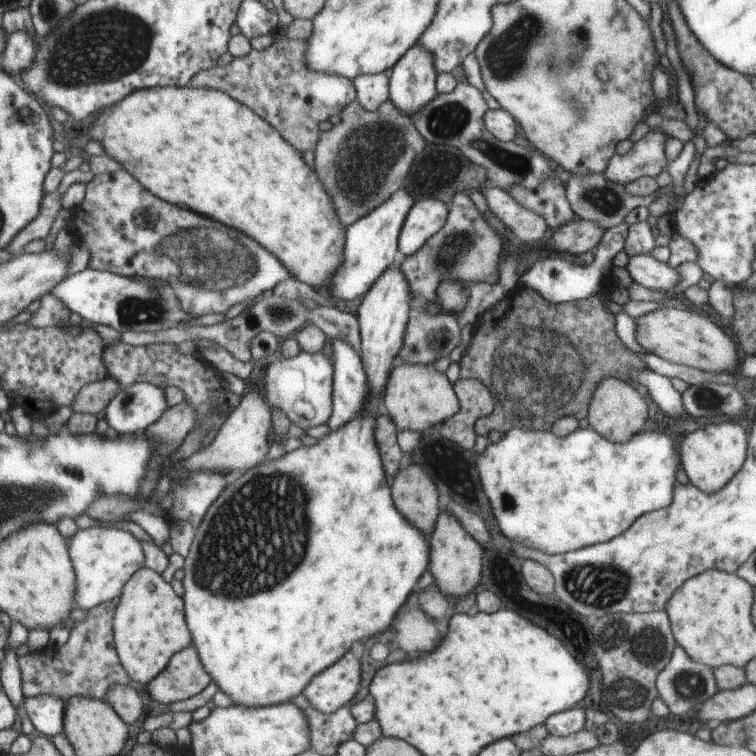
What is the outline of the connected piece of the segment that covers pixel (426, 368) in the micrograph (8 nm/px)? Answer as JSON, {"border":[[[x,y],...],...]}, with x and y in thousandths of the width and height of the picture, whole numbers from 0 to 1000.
{"border":[[[532,480],[521,484],[511,509],[508,536],[526,570],[550,569],[556,573],[598,553],[608,544],[599,508],[590,495],[578,491],[573,483],[561,481]]]}

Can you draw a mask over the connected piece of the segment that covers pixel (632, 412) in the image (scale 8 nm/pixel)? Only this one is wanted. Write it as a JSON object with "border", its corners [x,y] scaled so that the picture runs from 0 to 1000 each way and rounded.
{"border":[[[817,497],[796,500],[783,519],[783,529],[778,540],[779,565],[786,566],[794,577],[806,585],[831,585],[841,571],[852,567],[857,556],[857,534],[844,520],[841,511],[831,503],[821,503]]]}

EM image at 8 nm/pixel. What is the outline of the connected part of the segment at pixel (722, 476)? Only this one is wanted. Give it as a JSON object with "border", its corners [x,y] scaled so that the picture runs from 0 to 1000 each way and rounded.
{"border":[[[944,554],[931,566],[913,571],[899,587],[902,620],[914,640],[931,653],[944,653],[955,648],[988,608],[989,581],[987,571],[976,558],[960,554]]]}

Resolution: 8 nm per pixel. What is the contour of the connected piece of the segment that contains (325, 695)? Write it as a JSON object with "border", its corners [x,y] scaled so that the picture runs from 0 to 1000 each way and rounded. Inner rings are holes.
{"border":[[[460,862],[427,889],[413,894],[399,913],[399,921],[421,942],[444,942],[450,934],[463,934],[472,926],[476,894],[476,870]]]}

